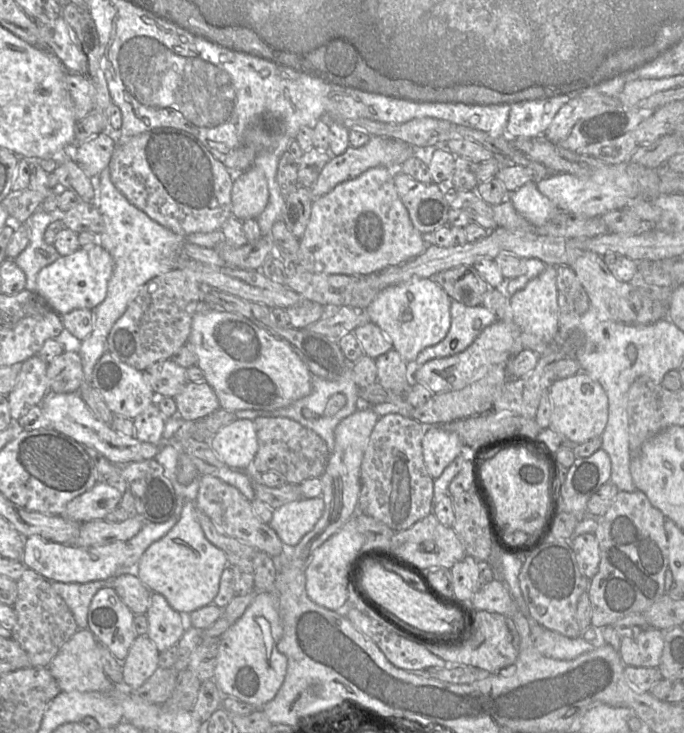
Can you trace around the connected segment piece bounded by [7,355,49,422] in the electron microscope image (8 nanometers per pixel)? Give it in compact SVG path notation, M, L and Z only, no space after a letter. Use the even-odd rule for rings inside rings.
M37 355L20 365L17 383L7 395L13 421L18 422L31 407L41 405L49 392L47 367L48 363L42 361Z

